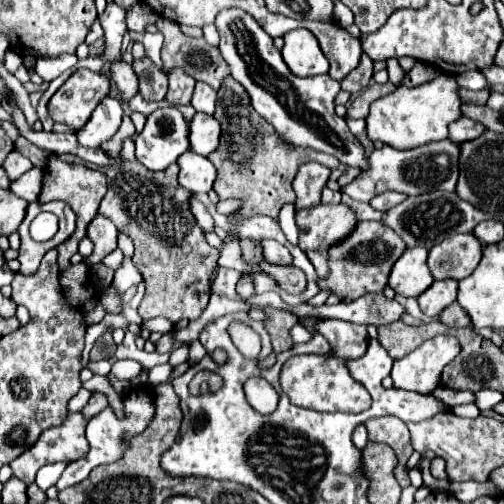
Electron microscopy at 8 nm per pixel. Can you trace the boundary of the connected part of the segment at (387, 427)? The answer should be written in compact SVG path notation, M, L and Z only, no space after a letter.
M386 415L378 419L368 419L364 425L368 429L370 441L380 441L380 443L390 445L396 451L400 465L406 465L414 449L410 445L410 435L404 421L400 421L398 417Z

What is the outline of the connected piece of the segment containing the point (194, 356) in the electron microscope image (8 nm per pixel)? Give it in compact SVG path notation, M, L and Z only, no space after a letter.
M195 340L189 344L188 363L194 365L198 363L206 355L206 350L199 340Z

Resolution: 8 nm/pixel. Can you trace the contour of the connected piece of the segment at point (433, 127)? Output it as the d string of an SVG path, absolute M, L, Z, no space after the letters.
M438 75L418 87L396 87L394 93L370 105L366 131L370 141L382 141L396 149L412 149L448 137L448 125L460 119L460 95L454 75Z

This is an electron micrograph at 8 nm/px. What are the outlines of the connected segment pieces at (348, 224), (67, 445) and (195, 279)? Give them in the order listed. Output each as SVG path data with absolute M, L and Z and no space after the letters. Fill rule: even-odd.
M320 203L316 207L300 209L296 213L296 225L300 229L300 243L298 245L312 261L320 279L328 277L328 251L330 251L330 247L334 247L334 245L342 243L346 237L350 237L356 223L358 223L356 213L344 203L338 203L338 205L322 205Z
M68 413L68 417L64 419L64 423L60 427L52 427L52 429L46 429L42 431L42 435L38 437L38 441L28 449L24 451L24 455L16 457L12 463L10 463L10 469L12 473L24 481L26 485L34 483L34 477L36 477L36 471L48 463L58 463L58 461L76 461L80 457L84 457L88 453L88 441L84 437L84 431L86 431L86 419L82 417L82 413Z
M138 161L122 163L120 167L100 167L108 175L108 193L104 195L98 213L108 217L120 233L126 233L134 241L134 265L142 273L146 283L146 297L138 309L138 313L144 319L154 317L166 317L172 323L178 323L180 319L198 319L204 307L208 305L210 297L210 273L216 269L218 261L218 249L210 247L206 239L192 239L192 231L202 231L190 211L190 191L180 187L178 183L178 171L180 167L174 163L162 173L148 171ZM178 231L190 231L186 233L184 241L178 241Z

